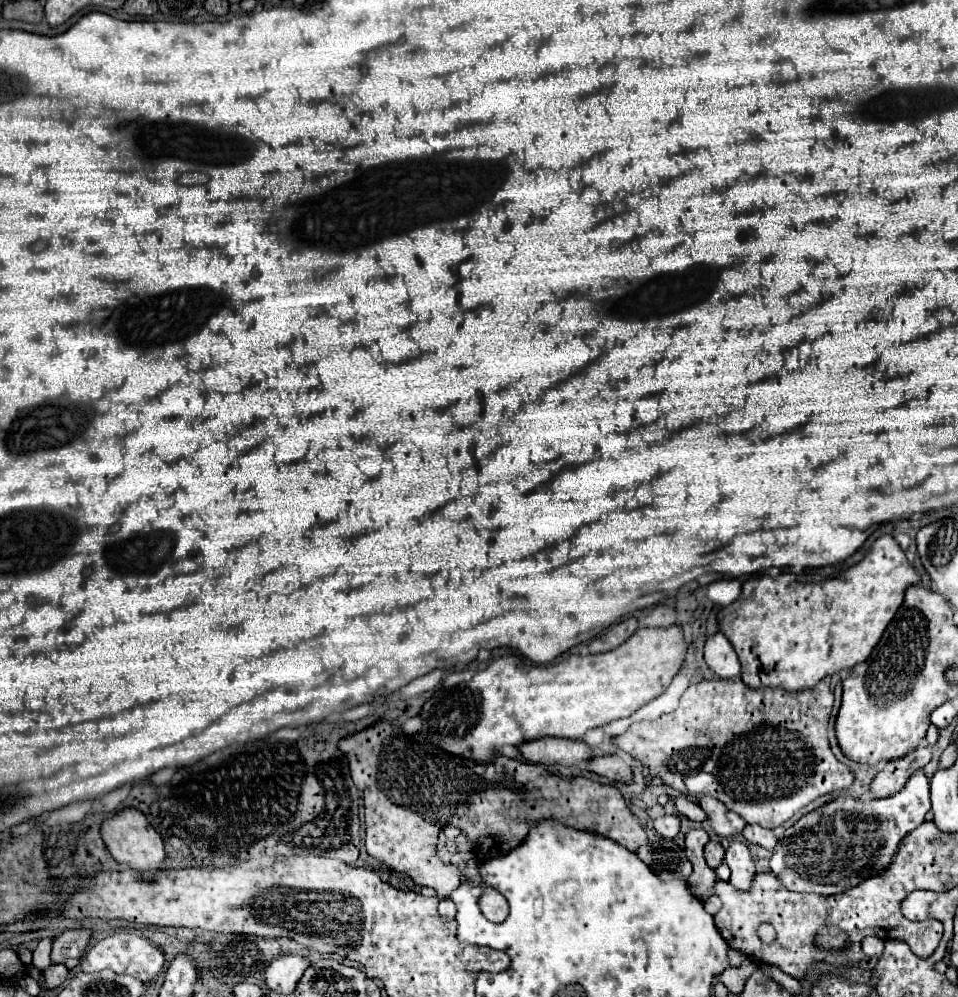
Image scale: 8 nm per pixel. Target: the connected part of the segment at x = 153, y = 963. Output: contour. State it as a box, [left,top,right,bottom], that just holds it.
[81,933,165,981]

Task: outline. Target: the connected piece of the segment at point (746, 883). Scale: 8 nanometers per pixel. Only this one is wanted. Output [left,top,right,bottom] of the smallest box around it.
[725,839,755,891]

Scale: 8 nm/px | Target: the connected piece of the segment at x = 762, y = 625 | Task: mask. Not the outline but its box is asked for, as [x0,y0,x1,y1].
[719,535,921,691]

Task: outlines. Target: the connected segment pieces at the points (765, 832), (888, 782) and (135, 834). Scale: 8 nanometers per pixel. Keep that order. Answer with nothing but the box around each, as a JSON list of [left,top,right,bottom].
[[741,825,777,849],[871,745,931,797],[101,807,165,877]]

